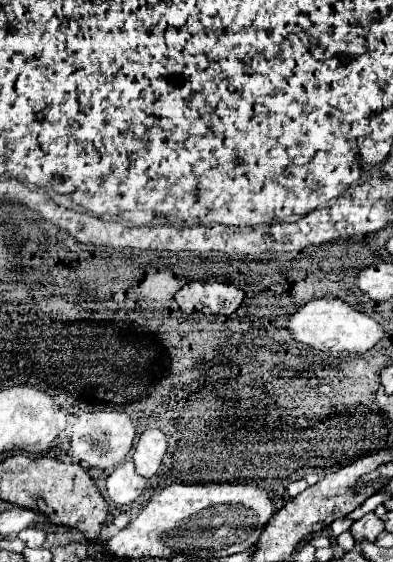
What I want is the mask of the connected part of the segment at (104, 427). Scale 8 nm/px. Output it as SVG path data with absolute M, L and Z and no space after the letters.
M108 411L88 413L88 415L82 415L80 421L76 421L74 425L74 431L70 435L70 451L86 467L112 469L118 463L122 463L124 457L128 455L134 433L136 431L134 431L132 419L124 413L108 413Z

